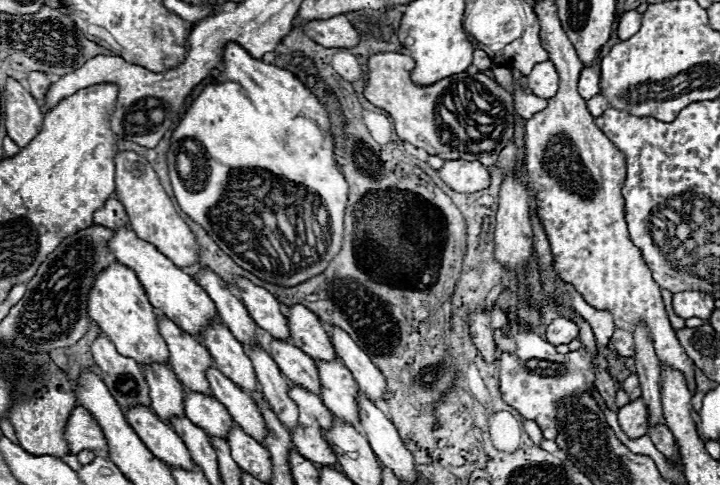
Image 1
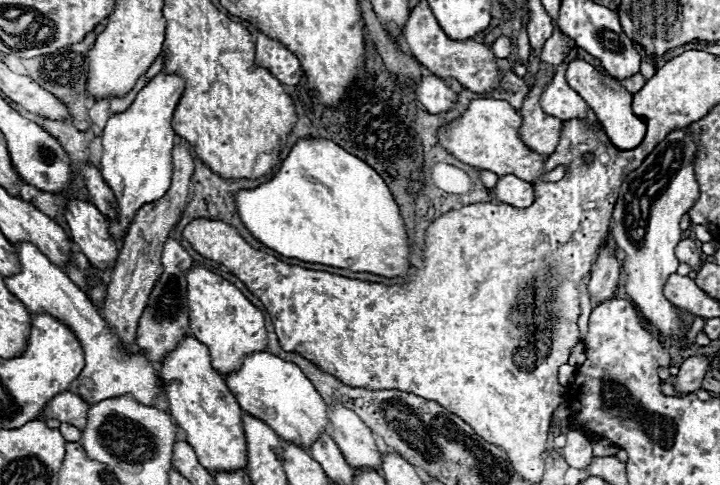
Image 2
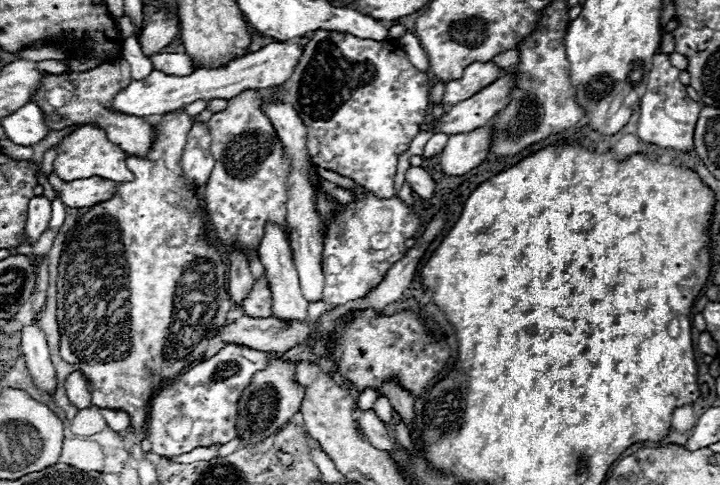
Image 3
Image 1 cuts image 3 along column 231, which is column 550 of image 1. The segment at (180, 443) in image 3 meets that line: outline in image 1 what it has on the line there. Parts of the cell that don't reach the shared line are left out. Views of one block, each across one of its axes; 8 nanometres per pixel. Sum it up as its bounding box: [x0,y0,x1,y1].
[500,336,610,440]

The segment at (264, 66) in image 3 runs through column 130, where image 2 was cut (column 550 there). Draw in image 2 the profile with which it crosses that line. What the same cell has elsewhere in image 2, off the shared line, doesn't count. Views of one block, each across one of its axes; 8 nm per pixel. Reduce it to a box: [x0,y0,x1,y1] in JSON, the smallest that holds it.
[540,64,588,120]

